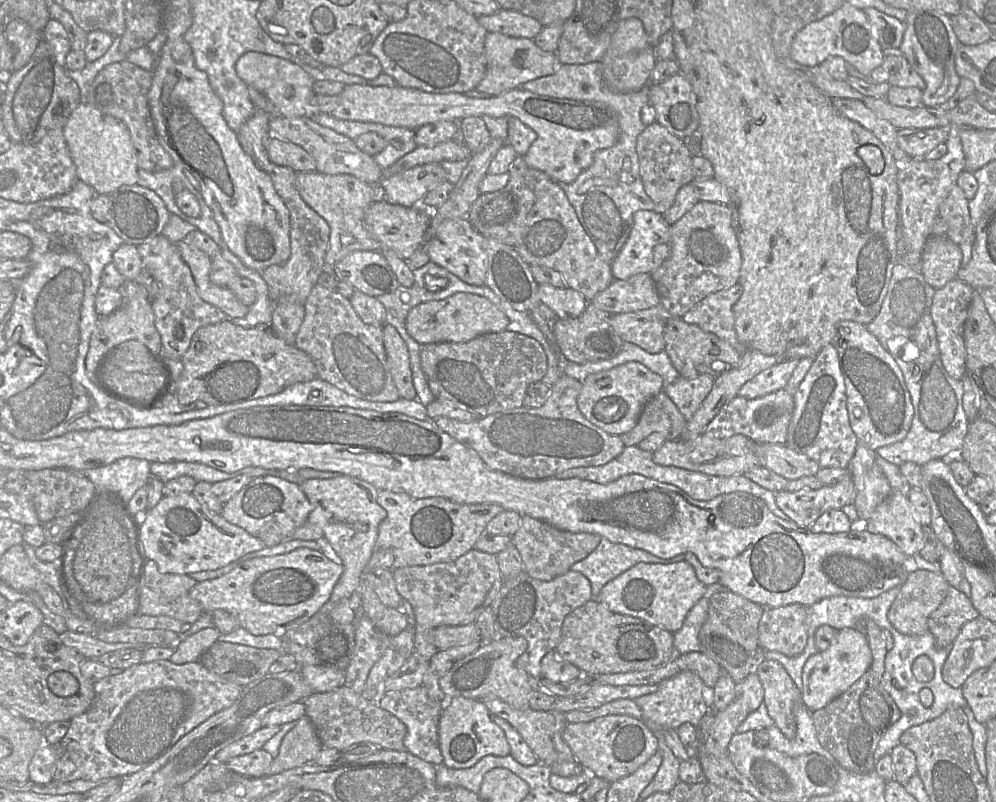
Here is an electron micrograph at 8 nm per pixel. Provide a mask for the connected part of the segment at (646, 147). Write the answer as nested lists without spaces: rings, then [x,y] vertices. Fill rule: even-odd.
[[[655,122],[646,126],[637,139],[639,171],[647,195],[654,203],[654,211],[664,214],[673,205],[679,190],[695,180],[693,156],[683,140]]]

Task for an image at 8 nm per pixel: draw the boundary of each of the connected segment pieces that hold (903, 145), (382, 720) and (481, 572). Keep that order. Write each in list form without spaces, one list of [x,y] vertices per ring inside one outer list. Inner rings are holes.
[[[943,127],[929,129],[904,128],[897,130],[899,147],[913,159],[923,158],[938,144],[945,143],[948,130]]]
[[[347,686],[329,692],[313,692],[303,700],[306,715],[313,723],[323,748],[342,749],[351,745],[368,742],[386,750],[404,751],[404,738],[407,732],[405,724],[390,712],[382,709],[376,701],[365,699],[360,693]]]
[[[474,548],[450,562],[406,566],[397,568],[392,572],[397,592],[410,603],[414,612],[414,652],[427,660],[431,660],[438,652],[438,649],[428,641],[428,632],[438,626],[462,626],[474,623],[478,614],[491,605],[502,585],[502,576],[496,555]]]

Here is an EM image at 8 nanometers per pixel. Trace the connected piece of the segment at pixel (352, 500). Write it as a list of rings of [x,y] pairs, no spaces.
[[[337,475],[330,479],[309,479],[299,486],[313,505],[307,522],[322,530],[323,537],[340,557],[343,566],[343,573],[335,584],[330,599],[319,610],[322,615],[329,615],[339,600],[348,599],[354,592],[358,592],[361,577],[378,536],[379,524],[386,518],[387,512],[377,503],[379,490],[355,477]]]

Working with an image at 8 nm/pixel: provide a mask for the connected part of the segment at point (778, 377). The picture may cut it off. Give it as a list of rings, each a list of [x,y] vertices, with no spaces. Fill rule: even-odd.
[[[786,359],[761,371],[740,388],[738,395],[754,399],[784,389],[798,362]]]

